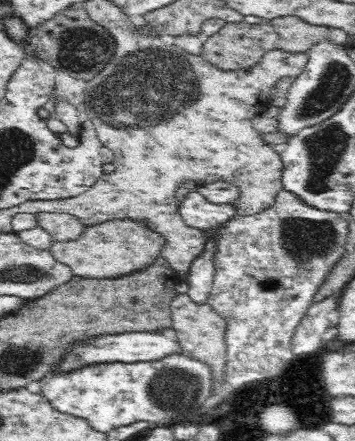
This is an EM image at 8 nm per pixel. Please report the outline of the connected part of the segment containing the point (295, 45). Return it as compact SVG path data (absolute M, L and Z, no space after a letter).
M293 16L278 17L270 23L278 33L278 50L284 52L307 52L320 41L328 40L330 34L328 27L315 27Z

